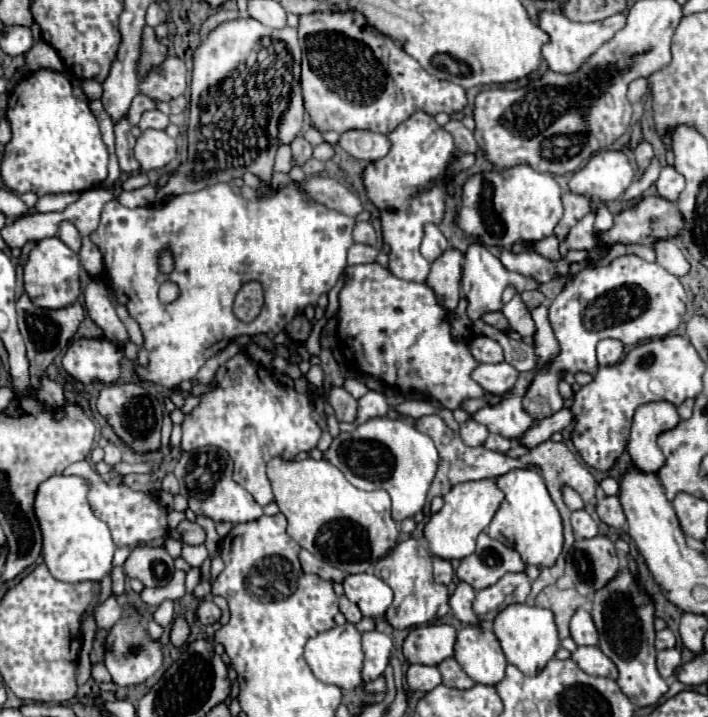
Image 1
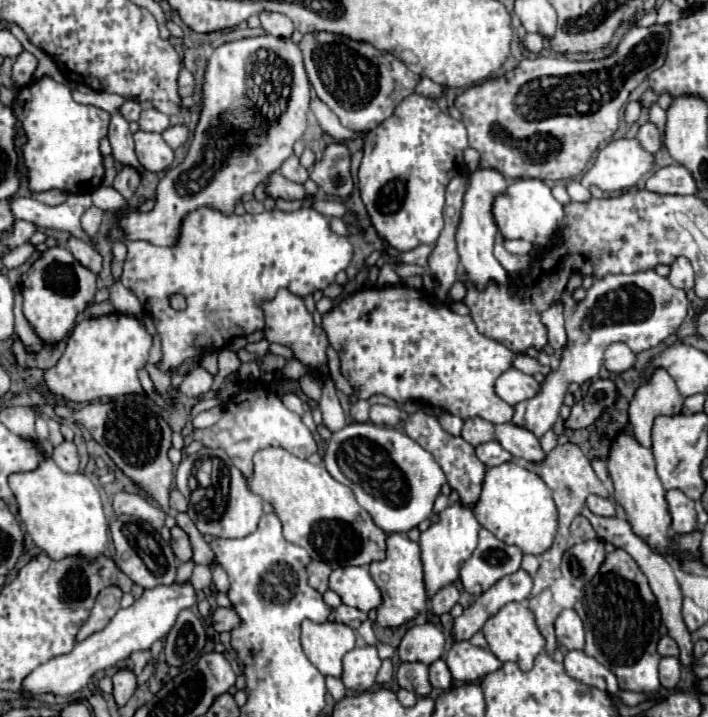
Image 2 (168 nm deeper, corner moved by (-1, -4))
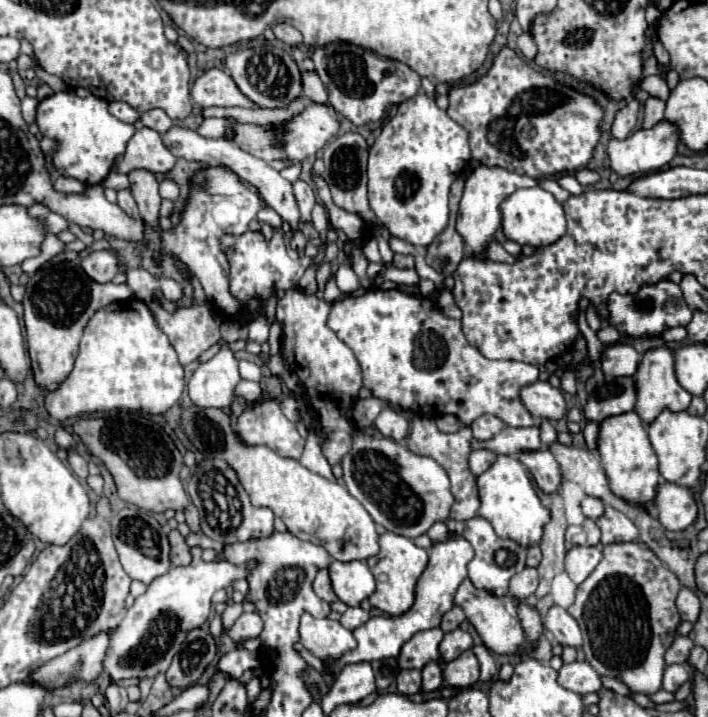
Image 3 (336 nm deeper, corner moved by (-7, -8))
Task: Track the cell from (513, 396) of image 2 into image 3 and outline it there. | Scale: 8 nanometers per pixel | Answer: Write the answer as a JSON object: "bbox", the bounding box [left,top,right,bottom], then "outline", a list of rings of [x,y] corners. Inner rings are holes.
{"bbox":[522,382,566,420],"outline":[[[534,382],[522,388],[522,402],[534,418],[560,420],[566,416],[566,400],[560,388],[550,386],[548,382]]]}

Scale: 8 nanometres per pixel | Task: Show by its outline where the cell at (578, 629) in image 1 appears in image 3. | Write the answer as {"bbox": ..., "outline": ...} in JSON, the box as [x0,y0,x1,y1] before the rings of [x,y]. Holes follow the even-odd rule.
{"bbox":[544,606,582,660],"outline":[[[552,606],[546,614],[546,620],[544,620],[544,626],[548,632],[552,632],[554,640],[560,642],[562,646],[572,646],[578,650],[578,656],[582,660],[582,634],[580,634],[580,628],[578,628],[578,622],[560,606]]]}

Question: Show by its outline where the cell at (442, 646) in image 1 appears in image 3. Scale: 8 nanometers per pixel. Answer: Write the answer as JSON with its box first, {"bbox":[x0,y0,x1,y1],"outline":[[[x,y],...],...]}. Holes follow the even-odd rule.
{"bbox":[398,628,444,668],"outline":[[[440,628],[416,632],[408,642],[404,642],[400,654],[398,654],[398,664],[400,668],[422,668],[430,660],[438,660],[438,644],[442,640],[444,632]]]}

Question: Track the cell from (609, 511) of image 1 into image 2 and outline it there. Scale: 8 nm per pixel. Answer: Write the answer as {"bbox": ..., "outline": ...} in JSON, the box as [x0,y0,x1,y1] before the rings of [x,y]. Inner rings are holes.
{"bbox":[586,496,616,518],"outline":[[[588,496],[588,500],[586,500],[586,506],[594,512],[594,514],[598,514],[598,516],[606,516],[606,518],[610,518],[610,516],[616,516],[616,508],[614,508],[614,502],[610,500],[610,498],[600,498],[600,496]]]}

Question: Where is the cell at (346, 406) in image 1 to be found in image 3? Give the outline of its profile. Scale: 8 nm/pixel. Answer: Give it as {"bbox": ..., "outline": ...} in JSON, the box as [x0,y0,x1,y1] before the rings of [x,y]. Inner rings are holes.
{"bbox":[352,398,394,428],"outline":[[[366,398],[366,400],[358,400],[352,408],[352,420],[358,428],[366,428],[366,426],[372,426],[376,416],[386,410],[386,408],[392,408],[394,406],[388,402],[388,400],[382,400],[382,398]]]}

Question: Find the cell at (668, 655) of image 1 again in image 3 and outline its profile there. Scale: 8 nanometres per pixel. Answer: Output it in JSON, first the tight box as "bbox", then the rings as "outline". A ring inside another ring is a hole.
{"bbox":[662,664,690,692],"outline":[[[674,664],[674,666],[668,666],[664,670],[664,682],[662,682],[662,688],[668,690],[668,692],[676,692],[686,680],[690,680],[690,672],[684,664]]]}

